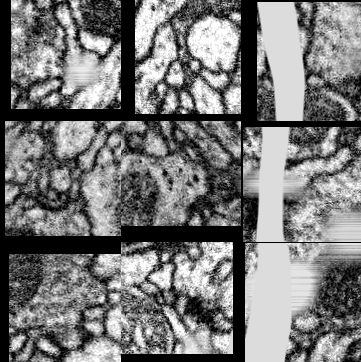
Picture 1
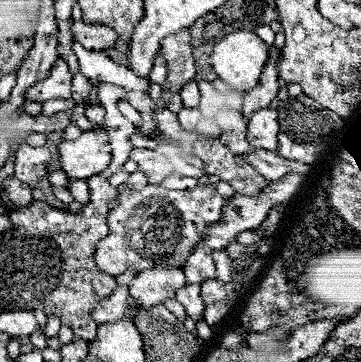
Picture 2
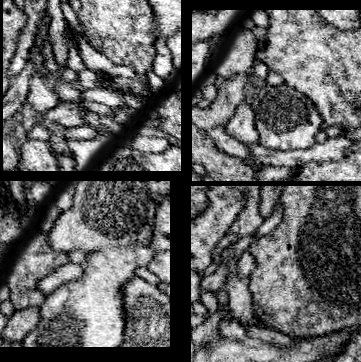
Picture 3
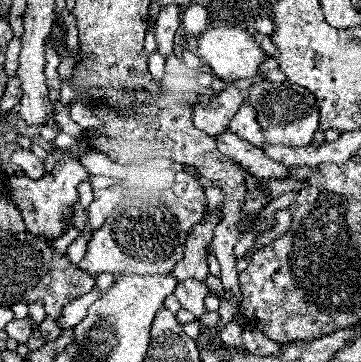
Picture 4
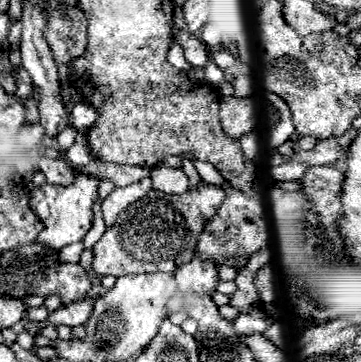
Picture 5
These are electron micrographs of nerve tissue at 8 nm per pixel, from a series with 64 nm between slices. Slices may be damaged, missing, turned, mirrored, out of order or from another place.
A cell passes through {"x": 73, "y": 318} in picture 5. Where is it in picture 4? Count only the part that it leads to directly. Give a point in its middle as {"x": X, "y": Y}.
{"x": 75, "y": 312}

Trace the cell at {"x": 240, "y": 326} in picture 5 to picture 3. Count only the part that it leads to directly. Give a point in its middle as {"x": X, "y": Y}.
{"x": 230, "y": 329}

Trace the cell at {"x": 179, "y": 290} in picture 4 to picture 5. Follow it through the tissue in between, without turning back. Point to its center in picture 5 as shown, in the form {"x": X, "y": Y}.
{"x": 224, "y": 361}

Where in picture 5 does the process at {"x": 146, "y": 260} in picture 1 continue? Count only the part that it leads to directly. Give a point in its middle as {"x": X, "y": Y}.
{"x": 126, "y": 318}

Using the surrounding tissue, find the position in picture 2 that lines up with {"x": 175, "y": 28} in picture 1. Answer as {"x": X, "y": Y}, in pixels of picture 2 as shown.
{"x": 186, "y": 45}

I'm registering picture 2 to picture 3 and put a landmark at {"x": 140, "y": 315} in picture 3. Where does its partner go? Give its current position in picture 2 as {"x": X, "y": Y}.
{"x": 163, "y": 352}

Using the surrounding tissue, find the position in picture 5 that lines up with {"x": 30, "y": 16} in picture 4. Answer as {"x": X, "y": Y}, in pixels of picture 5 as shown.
{"x": 31, "y": 7}

